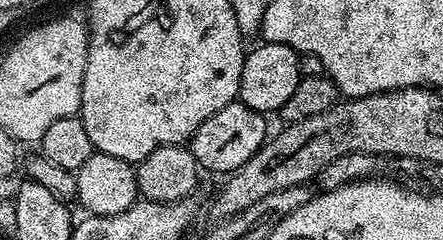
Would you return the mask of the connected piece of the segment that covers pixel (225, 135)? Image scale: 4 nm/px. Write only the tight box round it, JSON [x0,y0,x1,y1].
[188,99,268,175]

